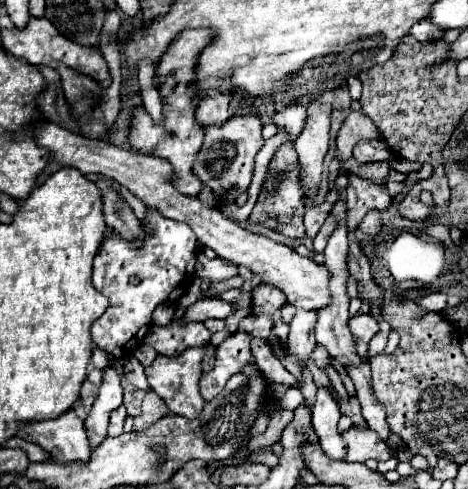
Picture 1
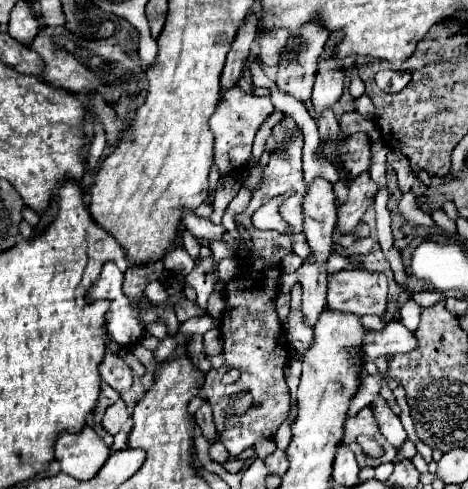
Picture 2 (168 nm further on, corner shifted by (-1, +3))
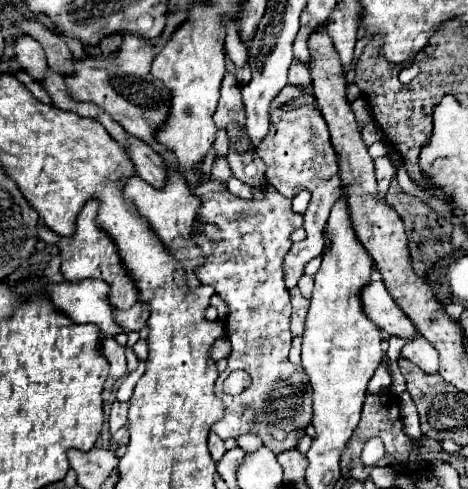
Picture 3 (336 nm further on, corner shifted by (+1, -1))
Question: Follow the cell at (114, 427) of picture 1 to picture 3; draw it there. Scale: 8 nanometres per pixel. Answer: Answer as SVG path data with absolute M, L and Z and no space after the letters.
M116 400L110 408L110 418L108 418L110 434L116 434L116 430L126 426L126 422L128 422L128 402L118 402Z

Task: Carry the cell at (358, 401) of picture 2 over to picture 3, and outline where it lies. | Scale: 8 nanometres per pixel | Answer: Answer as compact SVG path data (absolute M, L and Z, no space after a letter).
M380 364L376 368L370 384L368 384L368 392L372 392L372 394L386 394L390 390L390 382L392 382L390 372Z

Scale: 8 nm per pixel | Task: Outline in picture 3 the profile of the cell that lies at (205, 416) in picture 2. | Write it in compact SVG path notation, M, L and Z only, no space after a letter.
M210 432L210 438L208 438L208 448L210 448L210 454L212 454L212 458L214 458L216 462L218 462L218 460L224 456L224 452L226 452L222 438L220 438L218 434L214 434L214 432Z

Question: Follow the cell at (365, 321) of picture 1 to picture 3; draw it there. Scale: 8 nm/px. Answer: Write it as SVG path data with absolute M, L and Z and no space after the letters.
M424 336L408 340L406 346L402 348L402 358L412 360L416 366L420 366L428 374L438 374L438 368L440 368L438 352Z

